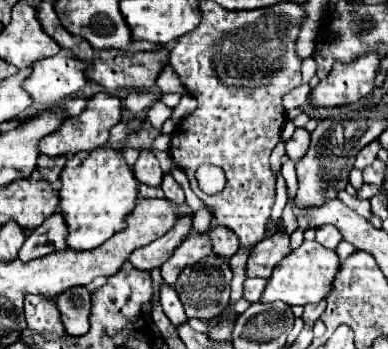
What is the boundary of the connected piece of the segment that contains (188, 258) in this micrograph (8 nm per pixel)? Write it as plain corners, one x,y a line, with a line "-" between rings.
190,235
186,237
172,253
172,257
160,267
162,271
162,279
168,281
168,285
174,285
174,277
178,277
178,273
186,267
186,265
194,265
198,263
202,257
210,255
210,241
206,235

